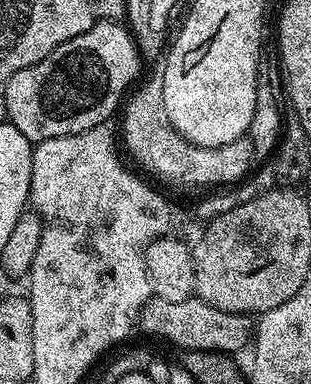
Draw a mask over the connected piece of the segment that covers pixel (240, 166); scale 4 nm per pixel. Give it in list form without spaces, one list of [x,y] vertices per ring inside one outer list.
[[[155,68],[150,79],[140,86],[129,95],[130,103],[129,98],[125,103],[127,106],[126,115],[122,118],[122,134],[126,137],[126,146],[130,149],[131,156],[144,169],[151,170],[170,182],[179,182],[182,186],[214,186],[210,188],[229,187],[241,182],[251,173],[256,157],[249,137],[237,138],[223,146],[194,146],[175,132],[164,112],[161,69]]]

